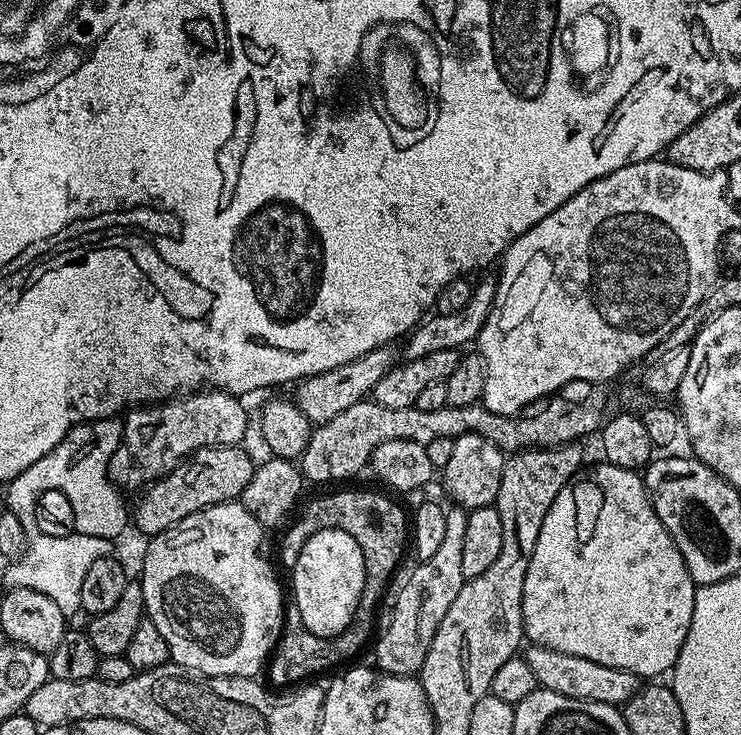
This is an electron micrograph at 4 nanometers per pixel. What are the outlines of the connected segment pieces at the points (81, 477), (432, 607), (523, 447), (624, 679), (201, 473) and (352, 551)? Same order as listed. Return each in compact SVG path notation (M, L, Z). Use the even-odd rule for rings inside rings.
M116 418L90 420L87 424L79 424L77 428L68 431L66 438L62 438L62 442L58 442L58 446L50 450L50 454L38 458L34 466L22 468L19 474L7 481L6 508L25 528L27 547L8 564L9 568L4 572L5 585L8 588L38 590L38 594L54 598L54 602L58 602L58 610L62 610L66 618L72 618L75 612L81 611L82 582L86 579L86 570L90 570L90 566L93 562L98 562L98 558L113 555L114 544L111 539L130 522L129 509L127 512L121 498L123 495L108 476L110 458L114 450L118 450L123 433L123 423ZM49 490L62 490L70 498L81 527L99 528L101 536L91 536L83 530L62 538L42 534L36 525L36 503Z
M459 506L449 507L446 511L446 535L432 557L419 561L416 569L408 576L408 581L400 588L396 601L392 604L392 621L388 629L375 641L375 667L382 672L395 676L415 677L420 671L422 662L426 662L426 650L434 642L434 634L446 618L446 610L458 598L465 579L462 574L462 545L466 539L466 522L468 512Z
M575 380L562 386L559 392L529 404L519 416L494 414L484 403L470 406L445 406L442 410L403 408L390 410L390 406L377 404L369 398L360 400L350 410L342 410L338 418L313 427L306 450L300 455L298 467L305 479L316 484L331 480L348 480L369 467L374 450L382 442L409 440L419 444L434 442L434 438L455 438L462 434L482 434L490 438L505 454L526 452L530 448L557 448L563 444L583 441L583 436L599 433L610 415L608 392L603 383Z
M532 644L523 649L522 655L530 670L534 670L539 687L566 694L566 698L623 706L638 690L638 677L634 674L621 668L602 666L602 662L590 662L590 658L578 658L578 654L562 654L541 644Z
M213 446L200 448L183 460L170 474L155 480L143 489L140 501L134 508L134 525L149 538L173 528L182 518L190 518L203 508L215 504L239 501L240 495L250 486L250 478L256 472L256 464L240 446Z
M318 530L302 546L302 554L298 554L290 576L292 596L296 599L294 611L302 614L302 622L310 634L326 641L347 630L364 596L364 565L358 542L346 530Z

